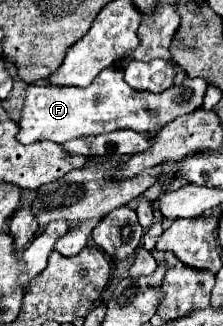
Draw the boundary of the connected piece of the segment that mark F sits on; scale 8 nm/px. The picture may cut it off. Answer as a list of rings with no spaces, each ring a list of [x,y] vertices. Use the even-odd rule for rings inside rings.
[[[123,66],[105,68],[87,88],[77,86],[27,86],[25,104],[19,120],[17,140],[21,144],[31,144],[35,140],[51,140],[51,142],[67,142],[81,136],[97,136],[121,128],[131,128],[135,132],[153,132],[173,122],[177,116],[195,112],[203,106],[203,96],[207,90],[207,82],[201,78],[185,78],[183,84],[171,86],[165,92],[137,92],[129,88],[123,80]]]

